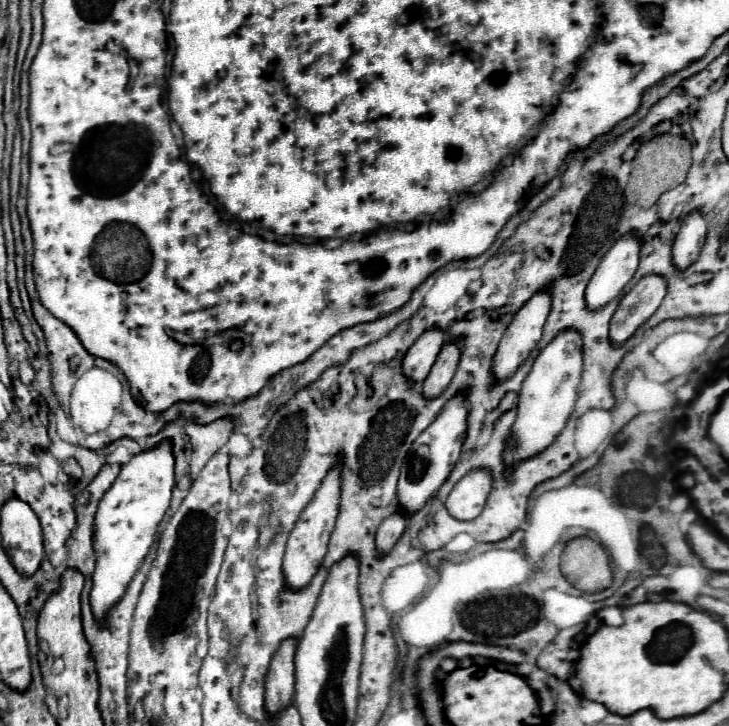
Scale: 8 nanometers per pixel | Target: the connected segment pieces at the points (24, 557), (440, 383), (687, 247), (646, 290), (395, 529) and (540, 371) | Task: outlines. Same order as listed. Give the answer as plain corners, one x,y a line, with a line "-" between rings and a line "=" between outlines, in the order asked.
19,498
7,500
1,510
3,548
15,570
23,576
33,576
43,562
43,534
39,520
29,504
=
445,344
443,350
439,352
429,376
423,382
423,388
421,388
423,398
437,398
447,388
447,384
451,382
451,378
455,374
457,362
459,362
459,346
=
691,212
683,220
681,230
675,234
673,240
673,266
677,270
687,270
699,256
707,236
707,218
699,212
=
645,276
619,302
609,326
611,344
627,342
637,328
659,308
667,286
659,276
=
401,512
391,514
387,520
383,520
383,524
379,526
377,536
375,536
375,546
377,546
379,558
383,558
385,554
391,552
391,548
395,546
395,542
399,540
399,536
405,530
405,522
407,522
407,518
=
559,332
555,340
539,352
539,356
533,362
531,372
527,374
523,388
519,392
517,400
517,418
511,428
509,438
505,440
503,450
503,464
505,470
513,470
515,464
537,456
545,448
553,444
553,440
559,436
559,432
565,428
575,400
577,400
577,386
581,380
581,366
583,366
583,354
581,354
581,336
579,332

